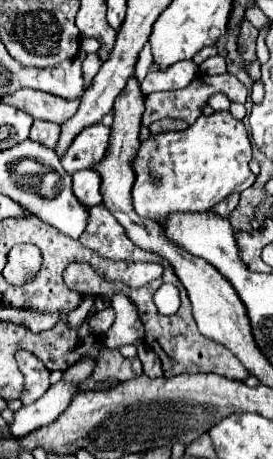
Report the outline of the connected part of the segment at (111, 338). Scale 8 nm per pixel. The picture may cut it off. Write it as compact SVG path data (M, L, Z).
M115 293L111 297L113 301L113 309L117 313L115 323L111 325L109 331L105 331L103 335L103 343L107 347L121 347L121 345L139 345L143 343L143 325L139 321L137 309L135 305L131 305L131 301L127 297L123 297L123 293Z

